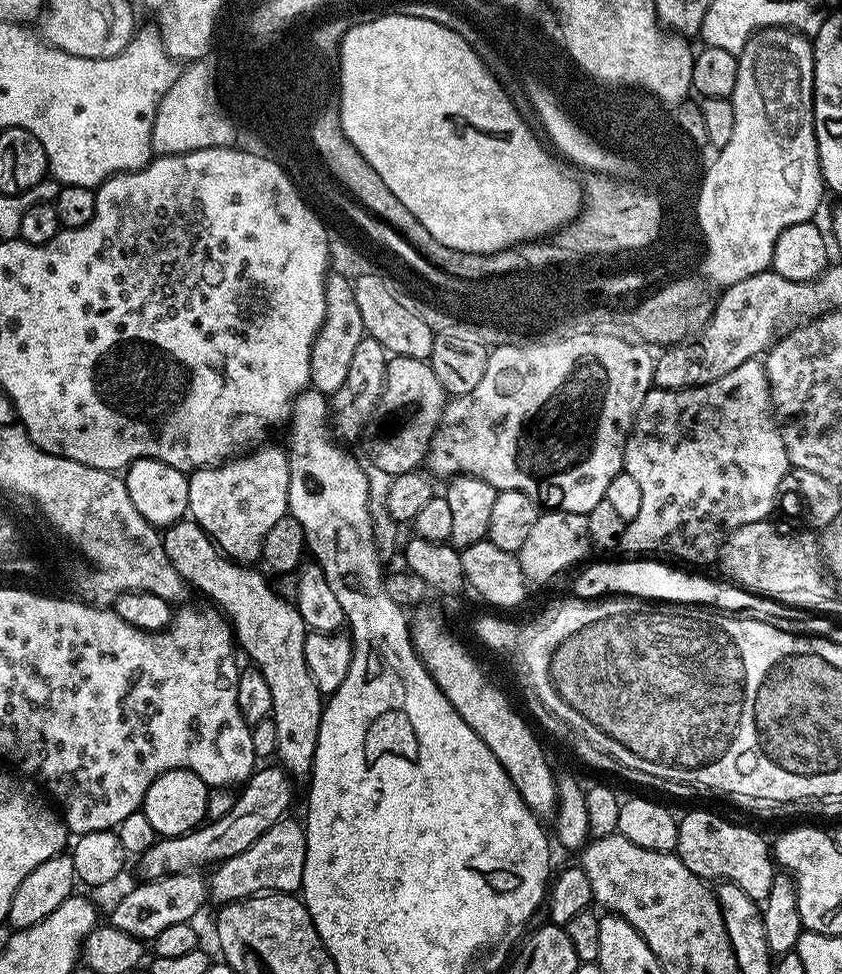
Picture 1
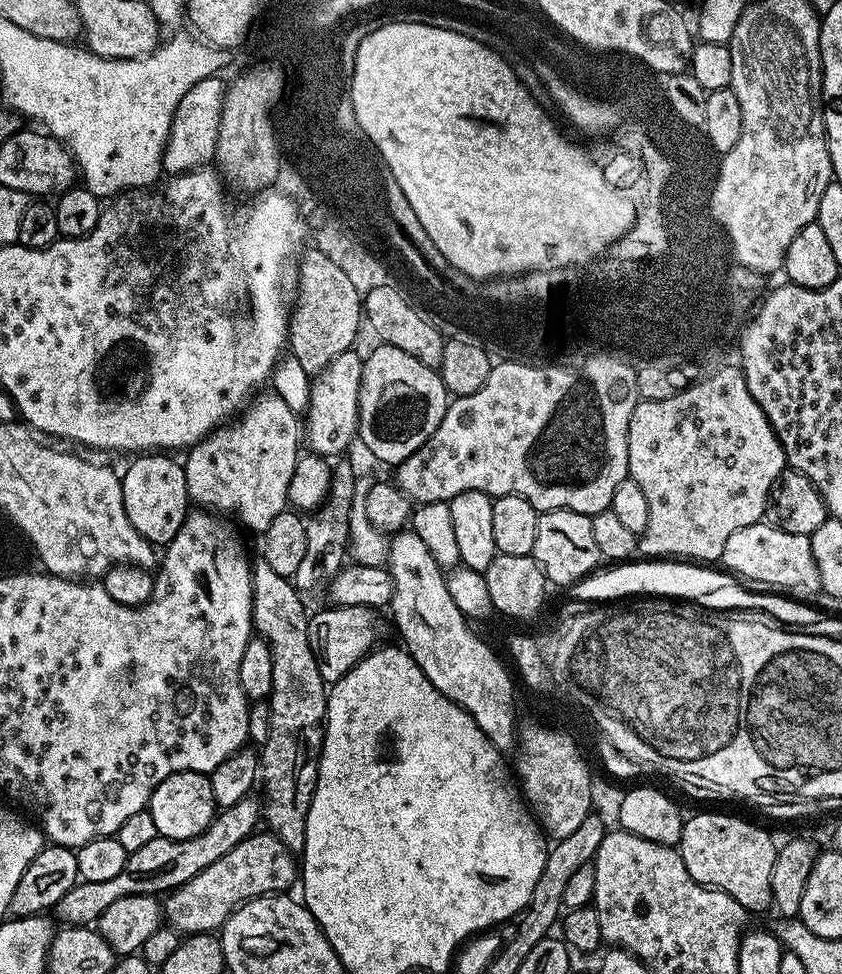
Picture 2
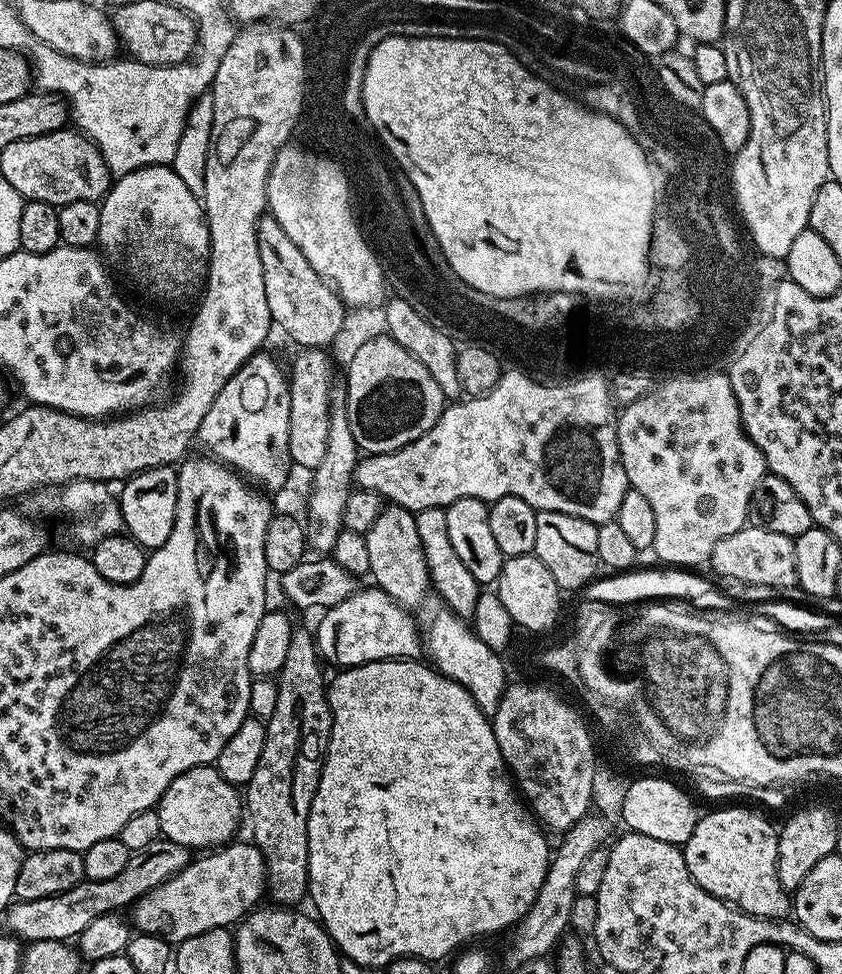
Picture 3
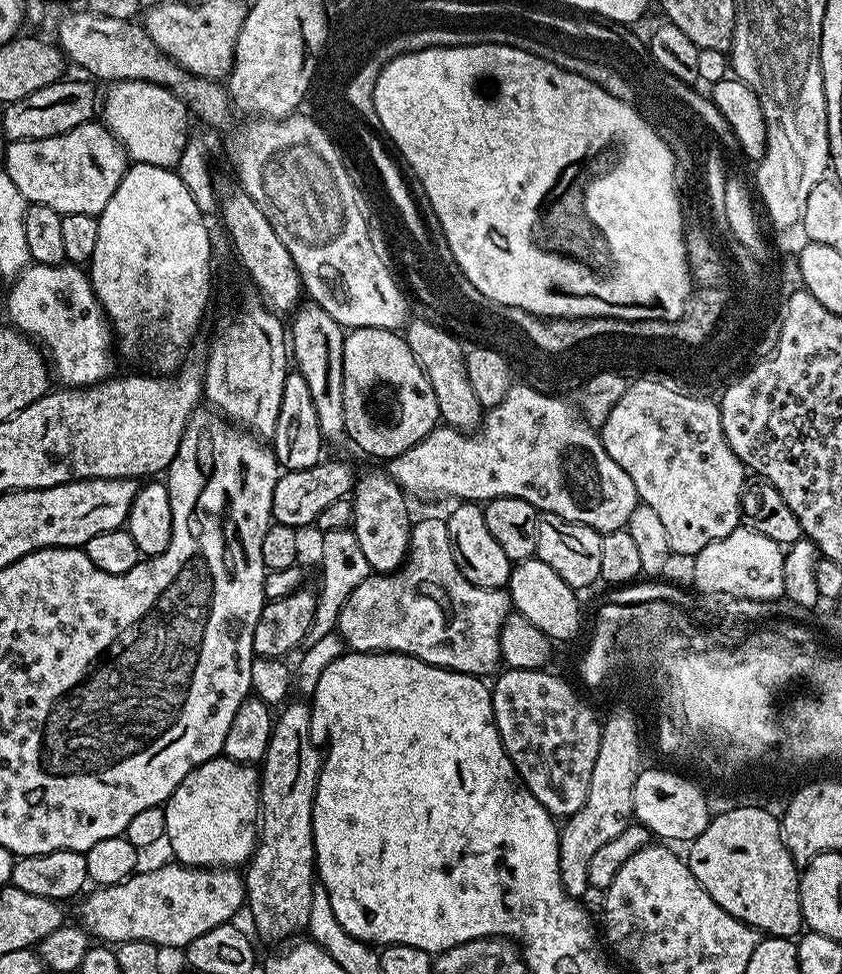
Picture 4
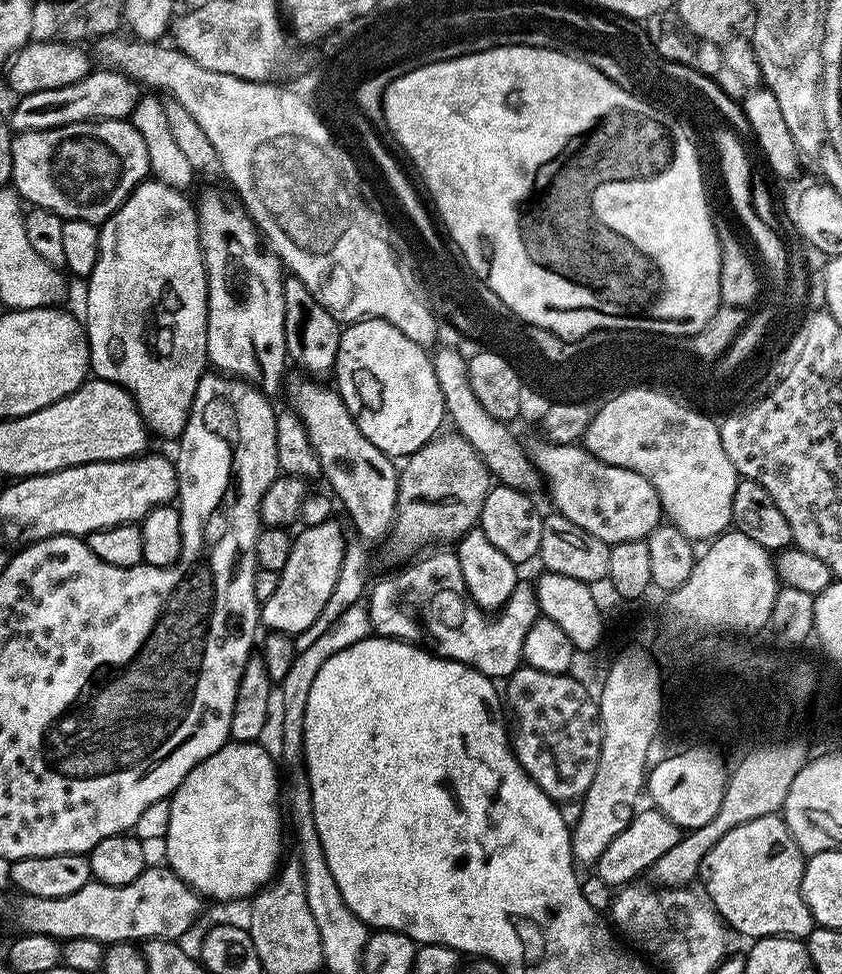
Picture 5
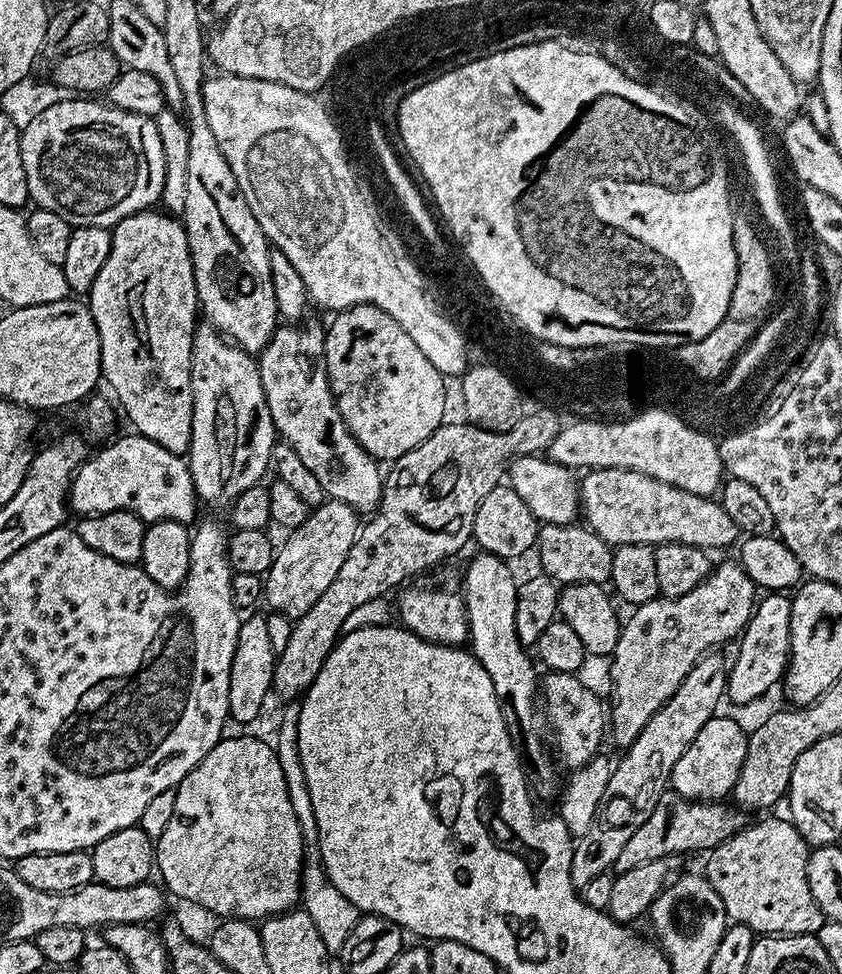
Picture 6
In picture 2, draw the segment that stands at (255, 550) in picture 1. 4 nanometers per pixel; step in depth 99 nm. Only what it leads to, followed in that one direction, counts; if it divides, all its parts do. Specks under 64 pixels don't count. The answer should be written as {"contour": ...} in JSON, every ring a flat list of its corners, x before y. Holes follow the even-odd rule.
{"contour":[[275,390,257,395,251,404,243,414,209,432,193,448,187,449,185,456,188,457,182,460,182,467,186,474,188,499,193,505,216,514,233,512,250,531,262,534,270,522,274,522,274,518,289,507,290,482,302,452,302,420,297,412,286,406,284,399]]}

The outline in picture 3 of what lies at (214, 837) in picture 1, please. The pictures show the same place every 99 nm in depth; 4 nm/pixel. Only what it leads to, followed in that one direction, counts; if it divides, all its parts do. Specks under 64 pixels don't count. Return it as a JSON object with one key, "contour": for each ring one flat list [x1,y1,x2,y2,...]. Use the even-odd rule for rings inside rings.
{"contour":[[163,838,155,840,150,842,150,846,131,853,124,869,119,874,114,874,114,878,85,878,79,884,70,886,70,890,62,890,50,898,34,898,13,903,6,913,7,931,24,942,45,942,50,939,75,941,82,934,82,930,86,930,86,926,94,922,94,918,127,909,150,890,154,890,154,886,160,886,162,882,174,878,174,874,182,871,189,862,190,849,186,846,178,846,178,842]]}

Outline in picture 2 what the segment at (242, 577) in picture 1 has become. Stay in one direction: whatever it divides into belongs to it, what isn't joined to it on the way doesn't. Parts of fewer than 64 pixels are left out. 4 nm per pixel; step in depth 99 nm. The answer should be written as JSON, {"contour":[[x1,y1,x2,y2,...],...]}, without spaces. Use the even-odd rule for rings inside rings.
{"contour":[[263,558,252,564,252,622,255,631,268,643,274,662,274,686,270,703,270,738,262,746,262,820,267,831,274,833,289,852,300,854,306,842,306,814,312,805,314,790,318,782,320,755,324,749,324,725,328,715,328,693,326,681,322,678,314,650,310,646,308,622,310,612,304,609,301,593,291,579,277,574,271,566,266,566]]}

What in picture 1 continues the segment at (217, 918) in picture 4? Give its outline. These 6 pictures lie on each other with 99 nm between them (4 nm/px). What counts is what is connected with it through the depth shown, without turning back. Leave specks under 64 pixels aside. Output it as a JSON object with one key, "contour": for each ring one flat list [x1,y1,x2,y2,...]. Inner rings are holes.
{"contour":[[293,818,278,821,258,842,246,846,242,854,226,858,211,869,207,895,217,900,217,905,233,904,235,900,245,900,247,896,258,896,274,892,296,894,300,892,302,870,306,866,305,825]]}

